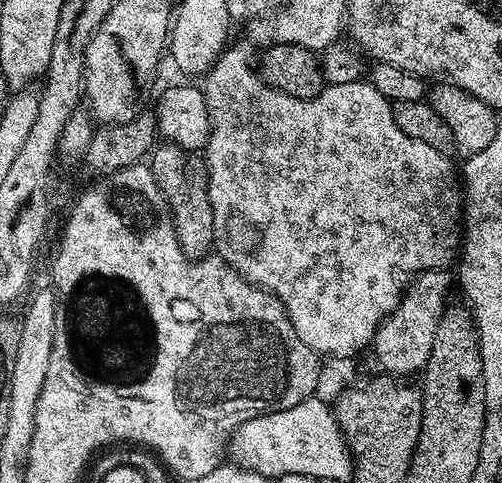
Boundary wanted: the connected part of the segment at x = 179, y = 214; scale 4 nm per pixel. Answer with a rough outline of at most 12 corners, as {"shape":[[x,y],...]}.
{"shape":[[164,142],[150,167],[180,249],[203,260],[214,248],[208,166]]}

